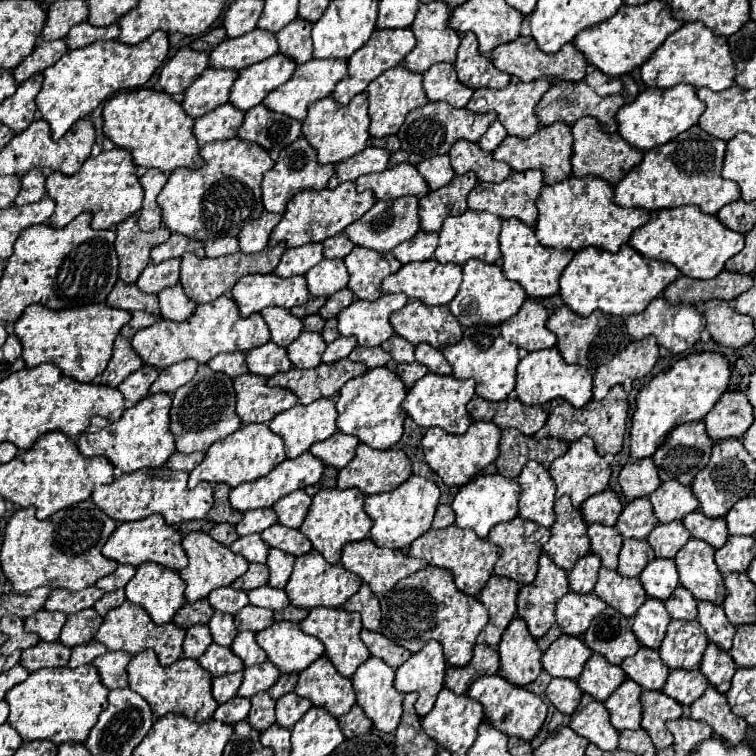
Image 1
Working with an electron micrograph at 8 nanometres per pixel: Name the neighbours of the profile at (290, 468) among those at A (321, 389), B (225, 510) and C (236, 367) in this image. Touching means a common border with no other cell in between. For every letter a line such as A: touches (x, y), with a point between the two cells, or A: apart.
A: apart
B: touches (231, 505)
C: apart

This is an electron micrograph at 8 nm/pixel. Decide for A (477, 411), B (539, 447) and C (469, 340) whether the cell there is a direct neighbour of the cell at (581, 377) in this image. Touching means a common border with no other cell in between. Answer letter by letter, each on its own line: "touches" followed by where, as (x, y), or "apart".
A: touches (529, 404)
B: apart
C: touches (515, 375)

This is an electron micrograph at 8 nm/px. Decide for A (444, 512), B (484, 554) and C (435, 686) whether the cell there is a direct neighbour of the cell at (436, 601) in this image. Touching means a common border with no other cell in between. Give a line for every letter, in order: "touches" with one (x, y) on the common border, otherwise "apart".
A: apart
B: touches (454, 580)
C: touches (440, 645)

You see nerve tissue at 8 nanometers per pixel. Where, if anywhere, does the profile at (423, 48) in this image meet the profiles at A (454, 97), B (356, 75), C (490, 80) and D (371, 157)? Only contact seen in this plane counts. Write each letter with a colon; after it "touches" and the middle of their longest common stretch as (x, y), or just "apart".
A: touches (437, 63)
B: touches (413, 47)
C: touches (458, 48)
D: apart

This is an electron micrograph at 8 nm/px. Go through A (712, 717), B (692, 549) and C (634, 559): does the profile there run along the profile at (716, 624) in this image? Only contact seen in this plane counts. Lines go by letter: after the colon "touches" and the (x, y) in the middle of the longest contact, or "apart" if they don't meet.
A: apart
B: touches (710, 602)
C: apart

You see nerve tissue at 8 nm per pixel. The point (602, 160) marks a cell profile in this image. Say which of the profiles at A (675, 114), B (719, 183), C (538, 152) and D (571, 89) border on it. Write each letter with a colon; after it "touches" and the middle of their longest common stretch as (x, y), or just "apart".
A: touches (630, 143)
B: touches (631, 169)
C: touches (571, 149)
D: touches (598, 121)

